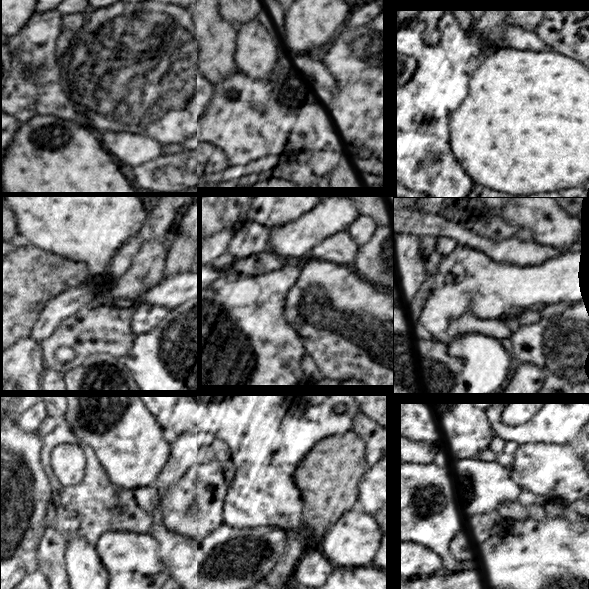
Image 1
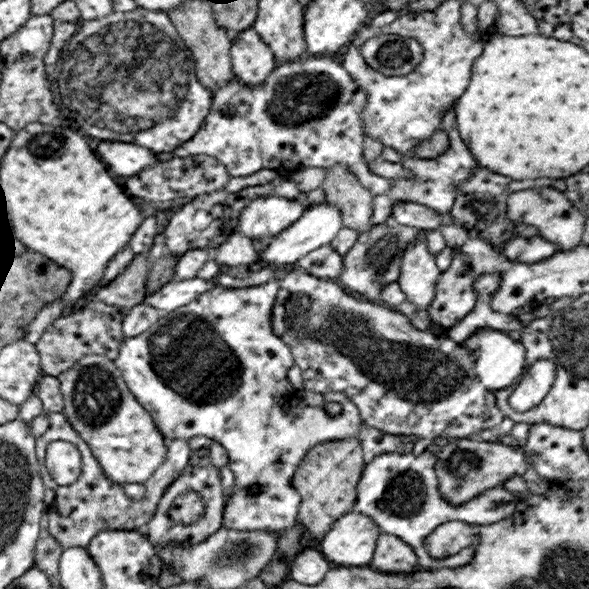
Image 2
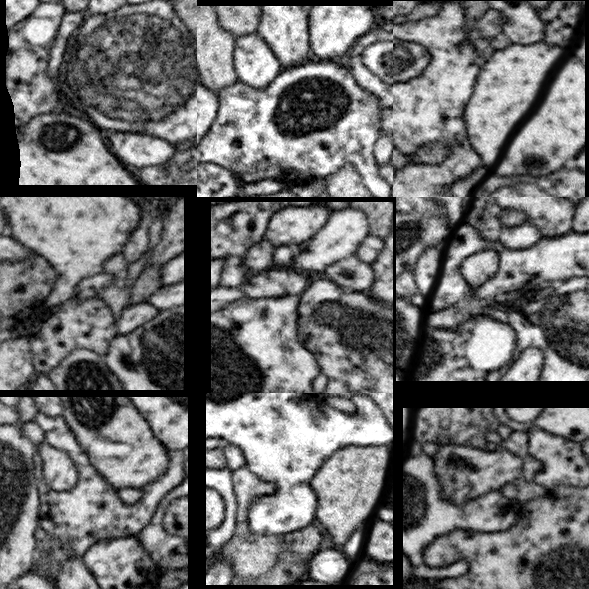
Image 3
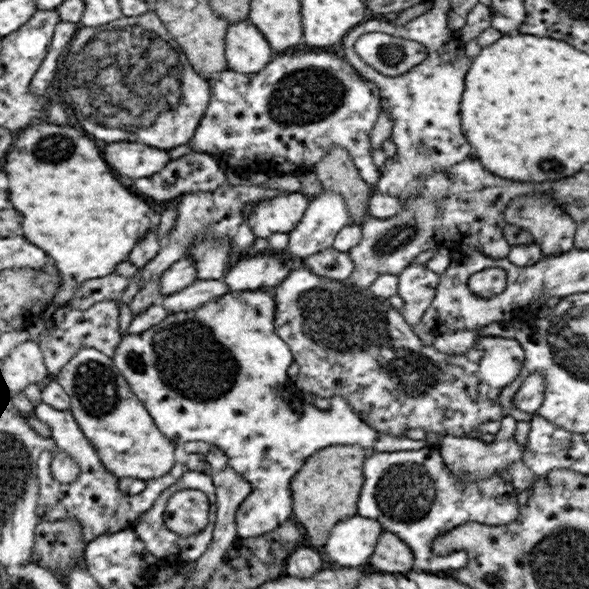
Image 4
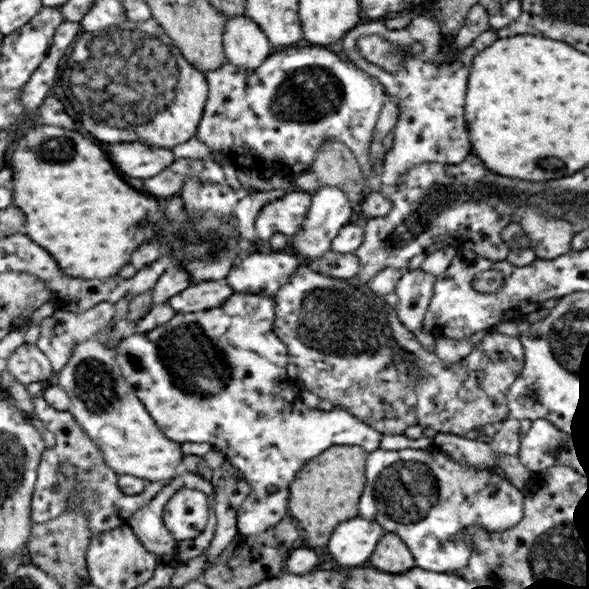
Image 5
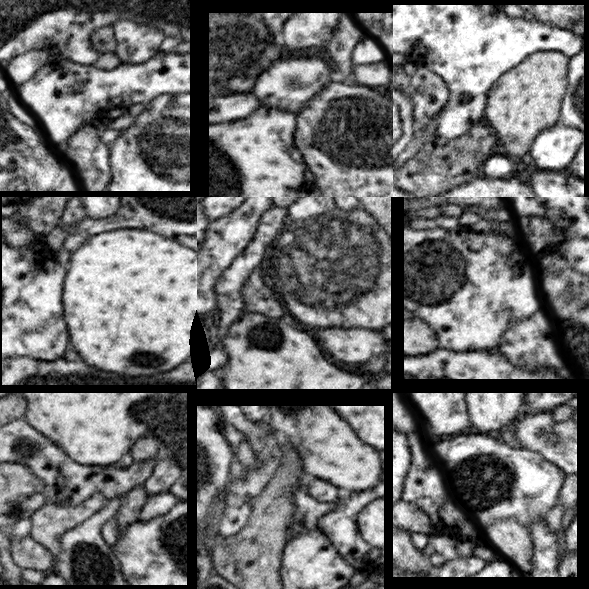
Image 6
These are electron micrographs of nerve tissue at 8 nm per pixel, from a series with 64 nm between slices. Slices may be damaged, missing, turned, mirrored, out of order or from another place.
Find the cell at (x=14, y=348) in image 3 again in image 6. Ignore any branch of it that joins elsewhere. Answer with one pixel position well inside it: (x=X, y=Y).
(x=27, y=554)

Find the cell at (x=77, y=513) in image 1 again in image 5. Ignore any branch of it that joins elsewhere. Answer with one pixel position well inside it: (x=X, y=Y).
(x=95, y=483)

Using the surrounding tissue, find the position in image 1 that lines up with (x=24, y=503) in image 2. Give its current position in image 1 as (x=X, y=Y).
(x=28, y=506)

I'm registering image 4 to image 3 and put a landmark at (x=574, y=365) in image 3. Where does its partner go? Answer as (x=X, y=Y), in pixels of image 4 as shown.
(x=580, y=381)

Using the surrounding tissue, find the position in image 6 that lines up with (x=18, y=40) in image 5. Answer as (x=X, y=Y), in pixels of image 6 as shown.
(x=221, y=226)

